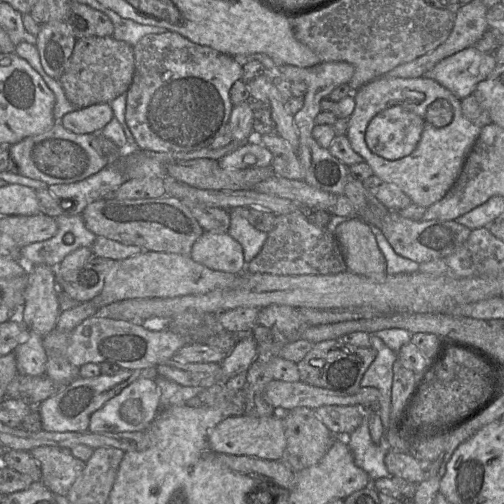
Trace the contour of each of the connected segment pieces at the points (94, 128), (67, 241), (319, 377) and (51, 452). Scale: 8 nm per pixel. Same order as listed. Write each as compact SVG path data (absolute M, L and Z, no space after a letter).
M109 103L75 109L64 115L61 125L75 134L97 134L113 119Z
M81 214L58 215L54 219L58 230L52 238L21 248L21 255L17 260L25 270L26 266L32 268L39 264L55 269L69 253L81 247L91 248L97 238L86 228Z
M326 340L314 344L297 363L297 368L301 382L341 395L353 395L361 388L361 379L375 357L376 351L372 347L357 347L341 340Z
M39 446L29 453L41 469L42 485L60 496L66 497L85 467L85 462L75 458L70 449Z

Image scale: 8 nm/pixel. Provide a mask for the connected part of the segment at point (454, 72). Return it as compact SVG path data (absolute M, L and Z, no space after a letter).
M471 46L441 60L423 76L438 82L462 100L471 95L477 84L486 79L496 66L494 54L480 52L475 46Z

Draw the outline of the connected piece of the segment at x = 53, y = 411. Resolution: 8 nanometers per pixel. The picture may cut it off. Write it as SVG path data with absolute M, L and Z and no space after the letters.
M120 369L114 375L100 374L94 378L77 378L36 406L41 417L42 430L59 433L88 431L91 415L142 375L143 371Z

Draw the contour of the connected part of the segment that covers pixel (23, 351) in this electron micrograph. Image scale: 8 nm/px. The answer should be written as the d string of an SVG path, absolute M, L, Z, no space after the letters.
M30 333L28 339L13 352L16 357L17 371L28 376L45 375L47 355L42 345L42 337Z

